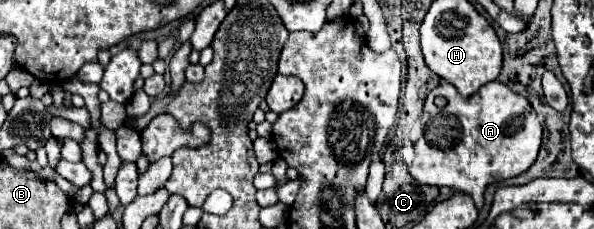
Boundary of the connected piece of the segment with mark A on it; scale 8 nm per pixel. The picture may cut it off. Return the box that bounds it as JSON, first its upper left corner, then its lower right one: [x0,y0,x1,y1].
[409,80,543,210]

